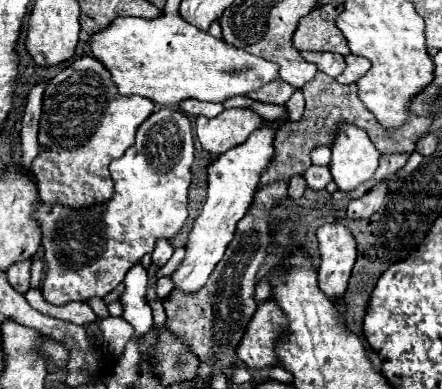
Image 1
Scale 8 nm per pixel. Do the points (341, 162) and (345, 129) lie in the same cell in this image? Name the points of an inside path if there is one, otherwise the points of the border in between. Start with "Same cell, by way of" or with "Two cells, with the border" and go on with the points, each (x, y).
Same cell, by way of (354, 137)

